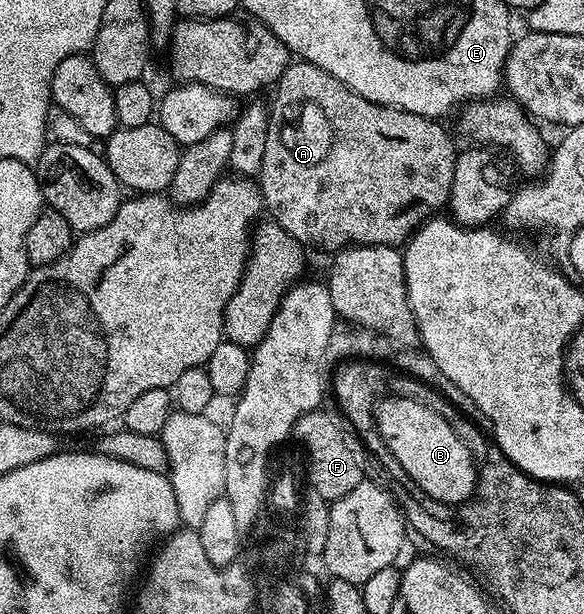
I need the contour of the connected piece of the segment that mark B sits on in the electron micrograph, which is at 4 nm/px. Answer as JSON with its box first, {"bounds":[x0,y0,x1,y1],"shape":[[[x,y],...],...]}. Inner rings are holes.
{"bounds":[375,395,478,507],"shape":[[[386,395],[377,400],[375,410],[380,438],[386,447],[390,447],[402,471],[406,471],[408,481],[423,496],[432,501],[441,501],[449,507],[460,507],[475,494],[478,484],[477,462],[472,462],[467,443],[452,430],[451,423],[442,414],[435,413],[430,406],[412,397]]]}

